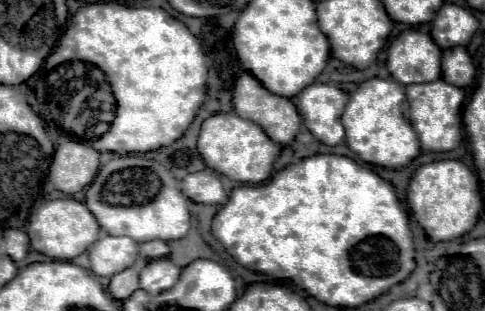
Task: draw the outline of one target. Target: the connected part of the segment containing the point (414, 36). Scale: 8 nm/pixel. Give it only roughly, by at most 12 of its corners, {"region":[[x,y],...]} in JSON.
{"region":[[410,29],[388,47],[398,83],[440,79],[440,47]]}

